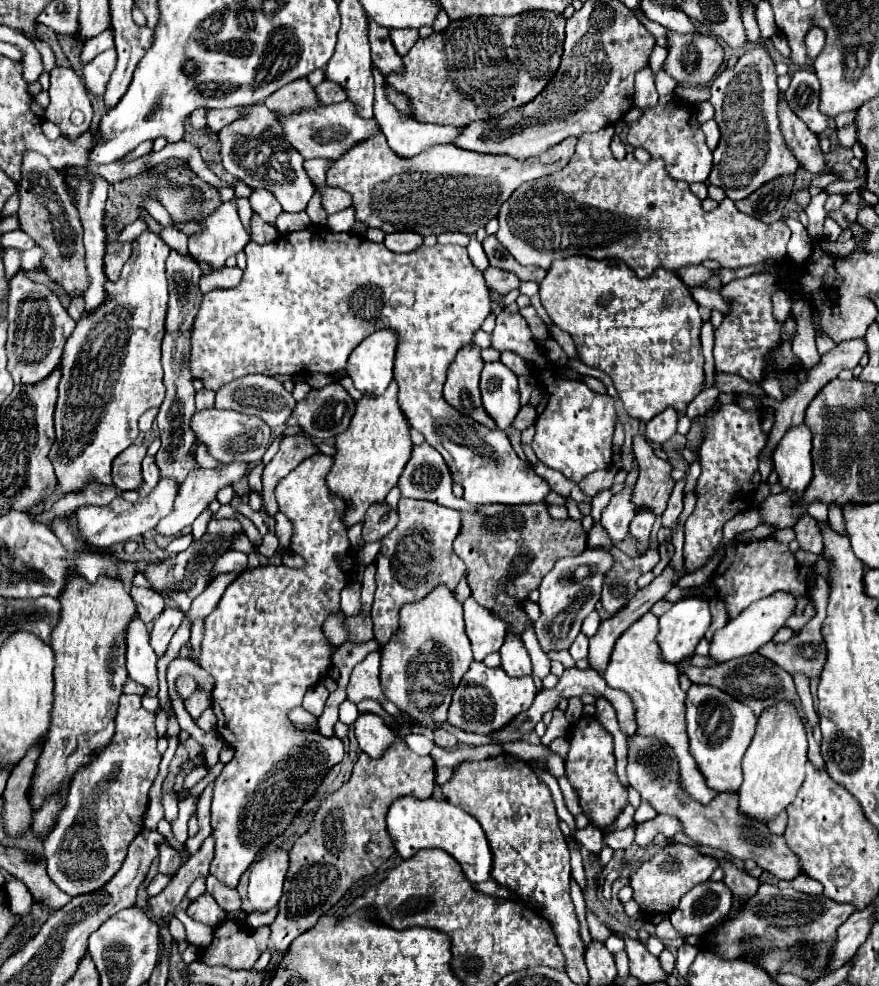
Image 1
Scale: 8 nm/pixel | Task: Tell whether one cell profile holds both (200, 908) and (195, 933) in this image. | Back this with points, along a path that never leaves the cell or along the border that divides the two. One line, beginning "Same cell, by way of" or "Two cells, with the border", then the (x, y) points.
Two cells, with the border (187, 910), (188, 916), (191, 916), (196, 922), (214, 928)

